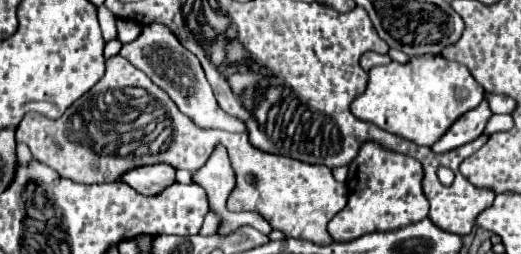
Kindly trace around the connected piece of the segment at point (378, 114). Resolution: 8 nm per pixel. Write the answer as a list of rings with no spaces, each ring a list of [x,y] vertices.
[[[440,55],[412,57],[410,63],[406,63],[406,65],[392,61],[388,65],[382,65],[380,69],[370,69],[368,71],[368,87],[350,105],[350,111],[360,121],[374,123],[376,127],[380,127],[388,133],[394,133],[402,139],[414,141],[416,145],[432,147],[442,137],[442,133],[446,133],[446,129],[450,129],[450,125],[458,117],[462,117],[466,111],[470,111],[474,107],[478,107],[482,99],[484,99],[484,89],[474,81],[474,77],[470,75],[470,71],[464,65],[458,65],[454,61],[446,61]]]

